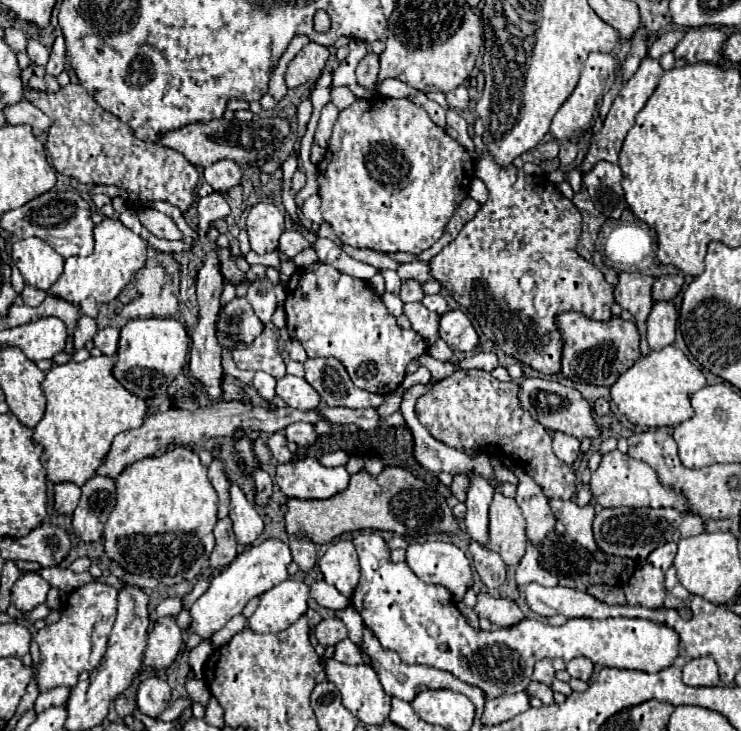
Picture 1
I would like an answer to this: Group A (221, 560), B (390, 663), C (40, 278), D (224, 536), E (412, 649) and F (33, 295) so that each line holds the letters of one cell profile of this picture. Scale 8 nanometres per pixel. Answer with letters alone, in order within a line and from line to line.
A D
B
C
E
F

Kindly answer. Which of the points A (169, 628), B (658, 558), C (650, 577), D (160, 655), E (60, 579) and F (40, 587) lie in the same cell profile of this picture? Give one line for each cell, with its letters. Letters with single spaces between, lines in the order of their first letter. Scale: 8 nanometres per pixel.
A D
B
C
E
F

